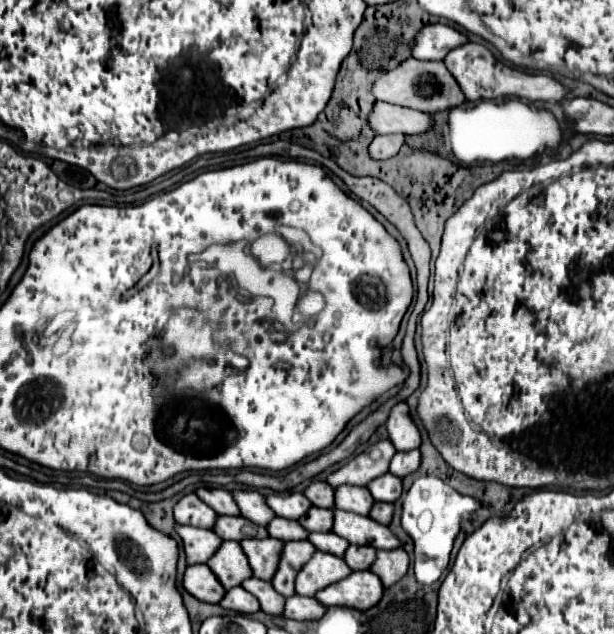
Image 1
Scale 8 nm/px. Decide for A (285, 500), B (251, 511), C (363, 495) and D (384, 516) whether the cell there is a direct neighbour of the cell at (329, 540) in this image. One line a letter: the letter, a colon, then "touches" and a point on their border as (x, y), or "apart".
A: apart
B: apart
C: apart
D: apart

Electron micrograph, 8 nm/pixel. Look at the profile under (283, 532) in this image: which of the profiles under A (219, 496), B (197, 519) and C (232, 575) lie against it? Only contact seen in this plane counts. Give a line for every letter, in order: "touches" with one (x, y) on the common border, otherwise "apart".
A: apart
B: apart
C: apart

